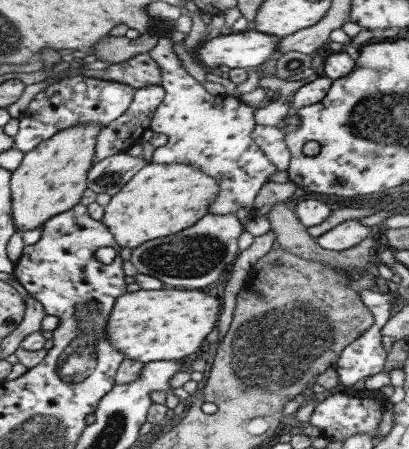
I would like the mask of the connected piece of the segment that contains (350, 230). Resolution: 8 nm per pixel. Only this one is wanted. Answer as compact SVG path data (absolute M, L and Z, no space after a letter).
M351 219L338 223L316 238L316 243L322 249L348 249L370 235L370 226L361 225L358 220Z

